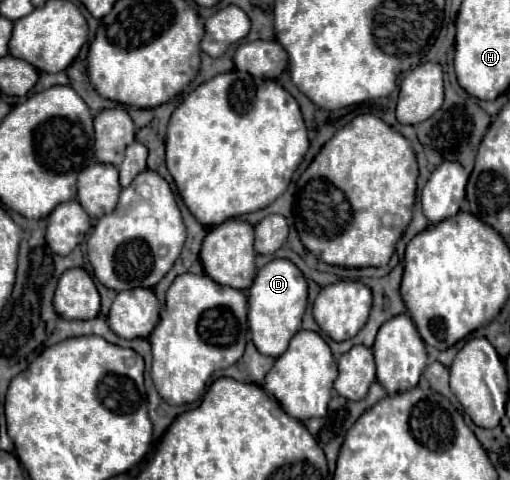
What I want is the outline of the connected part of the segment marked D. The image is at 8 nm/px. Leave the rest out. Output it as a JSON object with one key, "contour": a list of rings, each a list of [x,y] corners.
{"contour":[[[276,258],[270,260],[264,268],[260,268],[248,294],[248,326],[256,350],[260,354],[278,358],[288,348],[290,338],[300,330],[306,304],[308,304],[306,278],[290,260]]]}

